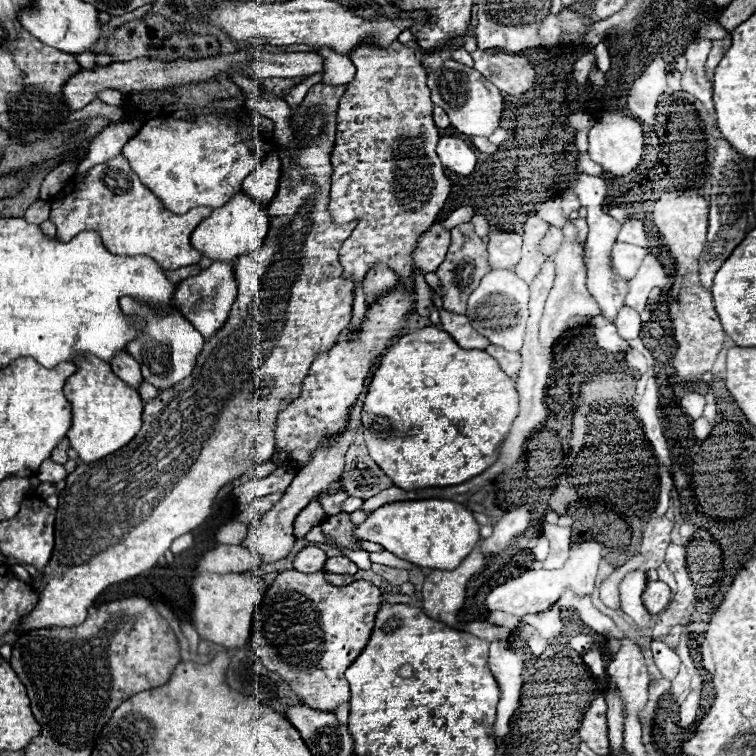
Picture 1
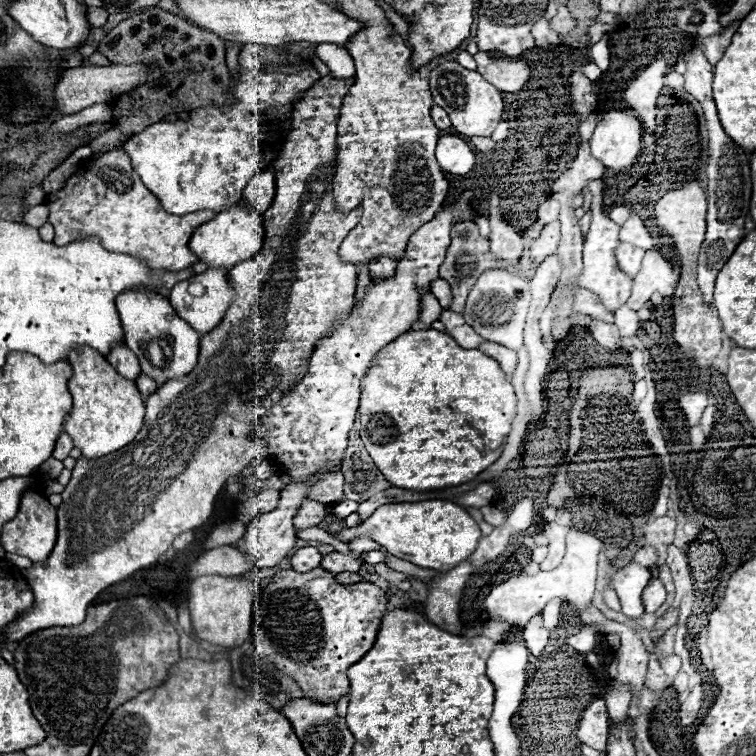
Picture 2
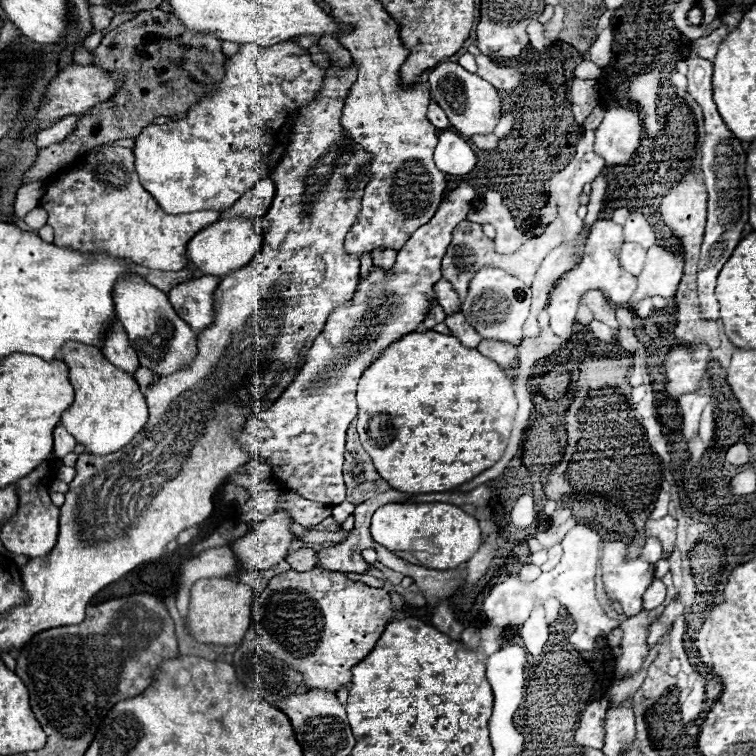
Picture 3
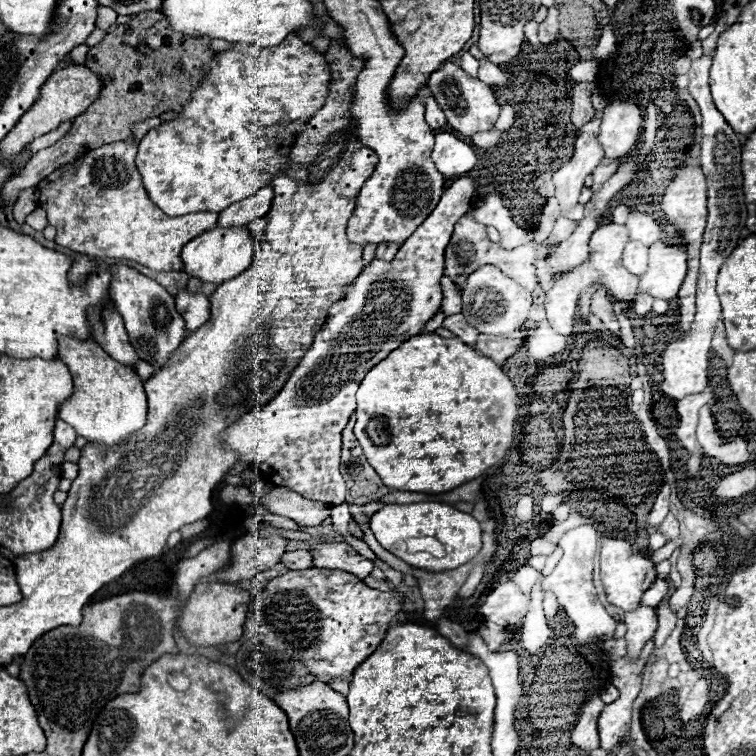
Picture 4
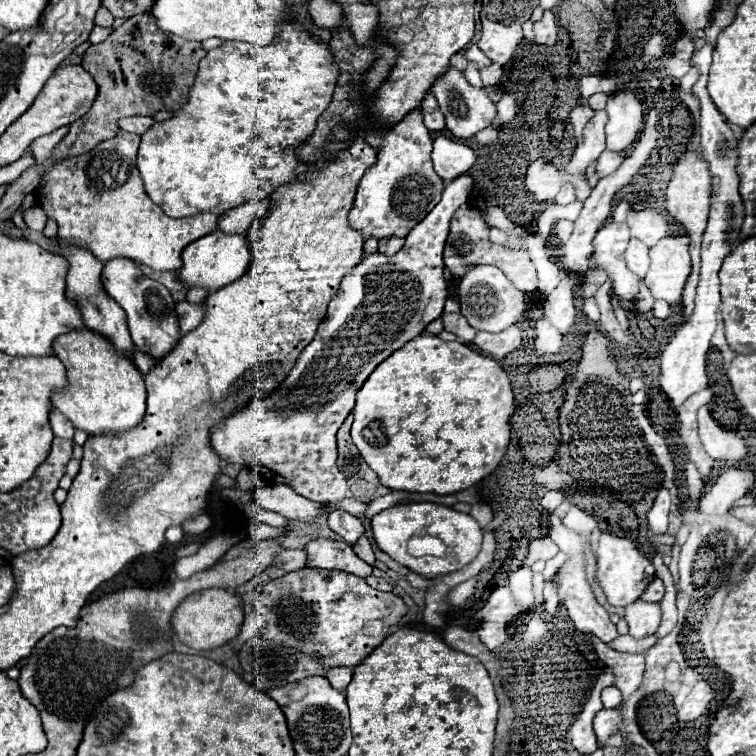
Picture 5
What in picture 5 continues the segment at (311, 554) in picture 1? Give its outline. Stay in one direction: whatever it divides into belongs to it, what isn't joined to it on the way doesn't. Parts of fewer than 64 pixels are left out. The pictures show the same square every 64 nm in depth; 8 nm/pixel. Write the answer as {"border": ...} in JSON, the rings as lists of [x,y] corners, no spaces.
{"border":[[[282,550],[278,558],[274,558],[272,566],[282,568],[286,572],[294,572],[298,568],[306,568],[306,554],[304,550]]]}

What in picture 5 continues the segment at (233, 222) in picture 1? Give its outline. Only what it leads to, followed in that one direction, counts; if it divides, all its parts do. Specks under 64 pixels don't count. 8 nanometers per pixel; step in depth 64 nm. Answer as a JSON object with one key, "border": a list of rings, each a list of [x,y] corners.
{"border":[[[220,230],[194,240],[182,252],[182,268],[176,270],[176,276],[186,288],[204,288],[204,290],[218,290],[226,286],[230,280],[238,280],[246,274],[250,266],[250,248],[246,236],[232,236],[222,234]]]}

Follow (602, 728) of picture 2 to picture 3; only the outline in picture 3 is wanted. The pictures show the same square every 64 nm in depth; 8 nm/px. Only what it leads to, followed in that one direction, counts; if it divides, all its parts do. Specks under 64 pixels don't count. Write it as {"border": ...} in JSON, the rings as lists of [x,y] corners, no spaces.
{"border":[[[602,698],[590,702],[582,714],[580,722],[574,732],[574,742],[584,748],[598,748],[602,750],[604,744],[604,714],[609,707],[609,702]]]}

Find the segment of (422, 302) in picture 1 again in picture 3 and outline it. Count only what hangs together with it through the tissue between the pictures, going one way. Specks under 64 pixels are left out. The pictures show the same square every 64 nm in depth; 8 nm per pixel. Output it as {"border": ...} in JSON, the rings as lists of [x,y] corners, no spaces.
{"border":[[[434,304],[432,306],[432,310],[428,312],[428,316],[426,316],[426,320],[424,320],[424,328],[426,330],[432,330],[436,324],[440,324],[440,322],[444,322],[444,318],[446,318],[446,314],[444,314],[444,310],[438,306],[438,304]]]}

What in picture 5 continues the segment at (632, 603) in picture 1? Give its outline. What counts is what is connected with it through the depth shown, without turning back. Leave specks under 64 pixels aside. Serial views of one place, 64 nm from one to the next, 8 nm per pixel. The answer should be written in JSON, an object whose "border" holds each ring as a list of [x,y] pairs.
{"border":[[[602,532],[598,548],[596,548],[596,558],[598,558],[598,584],[604,590],[608,602],[612,606],[628,606],[634,600],[640,598],[640,594],[644,592],[644,588],[654,580],[654,572],[652,570],[652,562],[636,548],[636,542],[632,542],[630,538],[618,538],[612,536],[608,532]]]}

